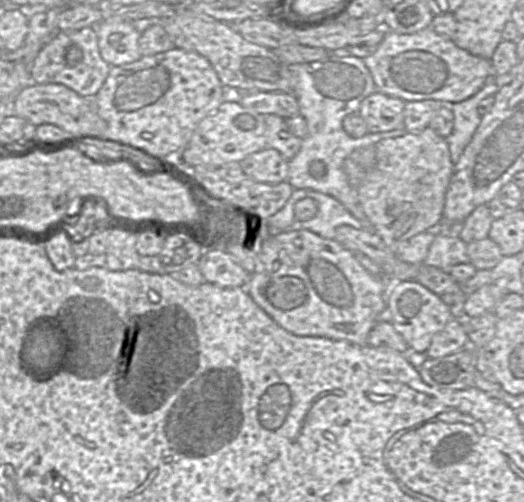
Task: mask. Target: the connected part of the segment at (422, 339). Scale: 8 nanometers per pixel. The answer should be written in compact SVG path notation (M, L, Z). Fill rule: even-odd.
M416 280L394 281L387 295L387 318L404 338L409 352L425 353L433 337L442 331L452 318L449 307L435 293Z

